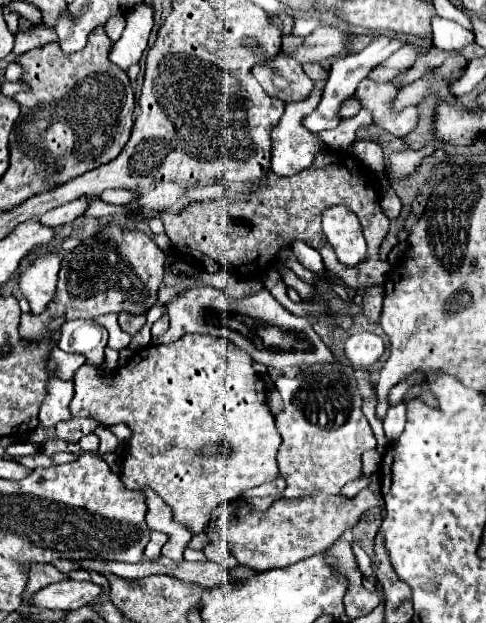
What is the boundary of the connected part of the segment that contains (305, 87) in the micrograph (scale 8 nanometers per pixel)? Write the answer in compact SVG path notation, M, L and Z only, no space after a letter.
M278 54L270 64L258 64L252 68L252 74L266 90L266 94L292 102L302 100L312 90L312 80L302 70L302 64L290 54Z

